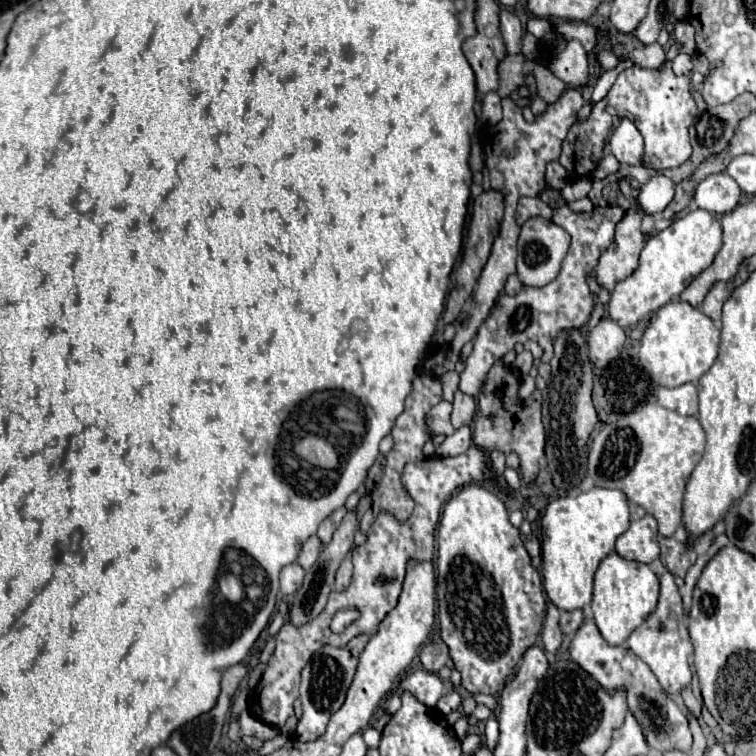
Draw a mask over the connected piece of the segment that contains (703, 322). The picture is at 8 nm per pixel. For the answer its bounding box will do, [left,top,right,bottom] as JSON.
[640,302,720,388]

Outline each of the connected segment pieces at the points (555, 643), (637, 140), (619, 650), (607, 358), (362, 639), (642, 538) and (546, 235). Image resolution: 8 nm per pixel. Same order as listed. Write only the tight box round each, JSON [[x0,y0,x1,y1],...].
[[542,602,562,654],[610,116,644,166],[570,620,692,752],[588,318,626,368],[348,634,370,658],[616,514,660,564],[518,218,570,286]]

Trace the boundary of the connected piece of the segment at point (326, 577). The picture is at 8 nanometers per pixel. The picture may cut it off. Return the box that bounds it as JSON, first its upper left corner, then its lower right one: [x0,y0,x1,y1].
[288,512,358,628]

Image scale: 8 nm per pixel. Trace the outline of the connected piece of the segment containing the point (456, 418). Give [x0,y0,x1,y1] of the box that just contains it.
[452,392,476,428]

